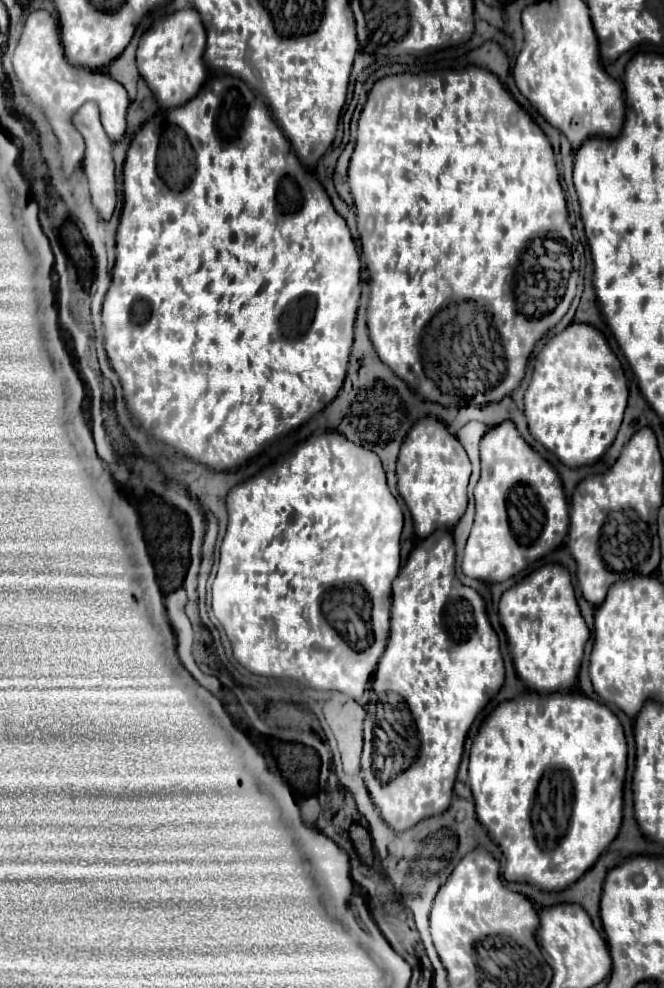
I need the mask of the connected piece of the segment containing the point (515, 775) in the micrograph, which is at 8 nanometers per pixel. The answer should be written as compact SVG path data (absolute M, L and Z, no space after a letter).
M524 692L514 700L502 702L480 726L478 736L472 744L470 766L468 766L468 782L476 802L476 816L478 822L488 830L490 838L496 840L502 854L506 856L506 870L504 878L508 882L526 882L538 886L542 892L560 892L574 884L584 872L588 872L598 856L606 850L606 846L616 838L620 822L622 822L622 786L626 774L626 740L624 730L616 714L596 700L584 696L582 692L562 692L562 694L534 694Z

